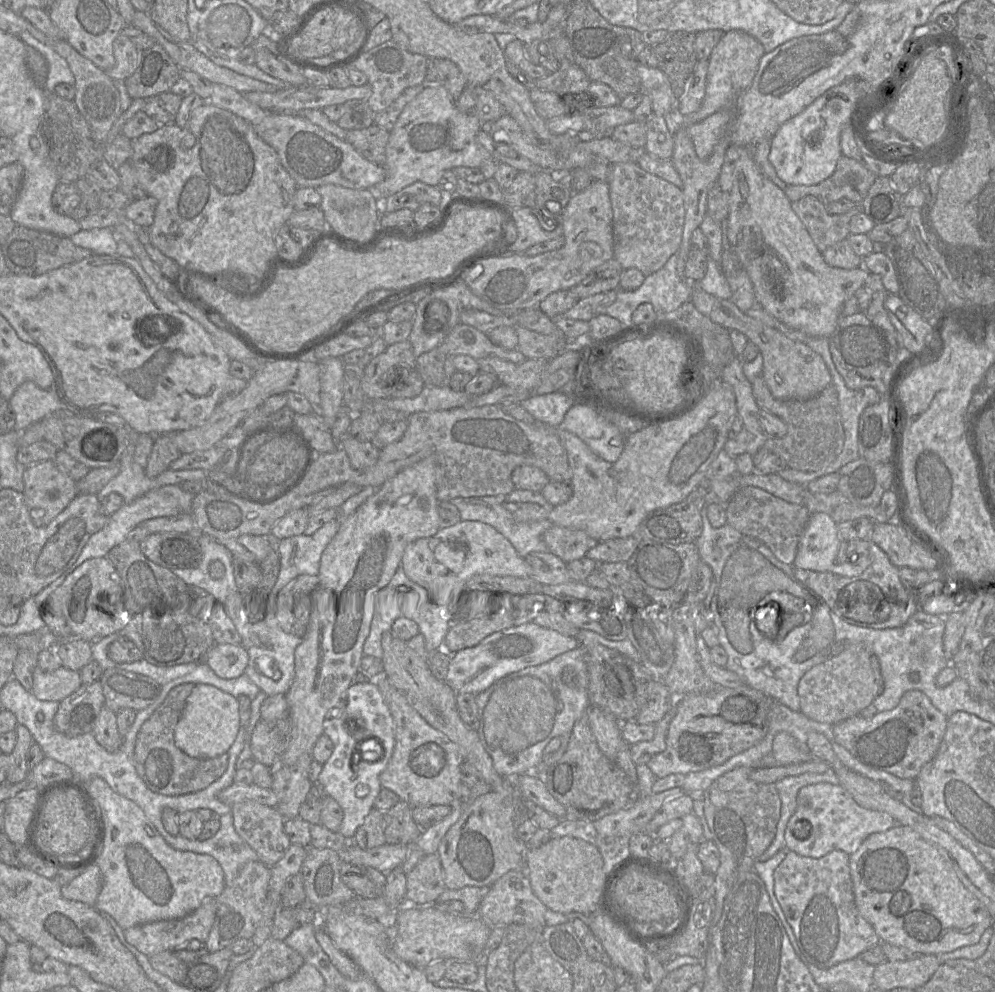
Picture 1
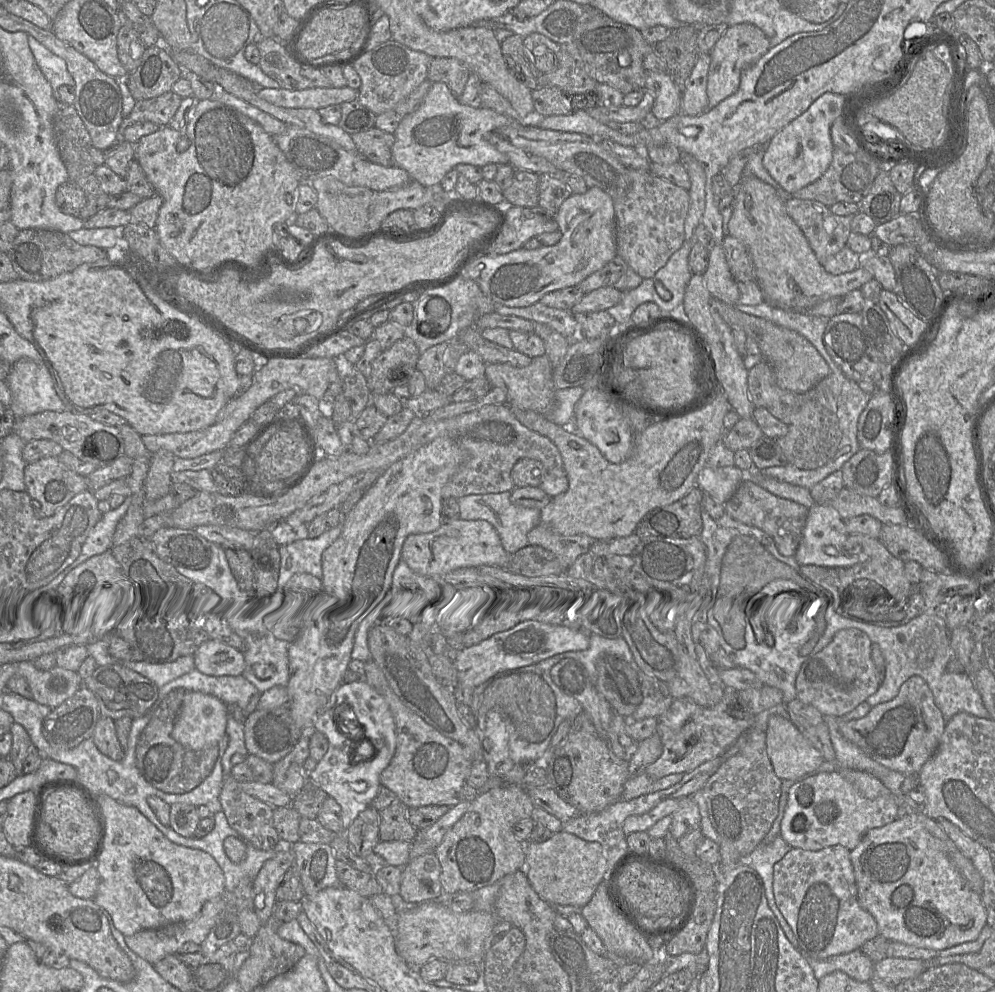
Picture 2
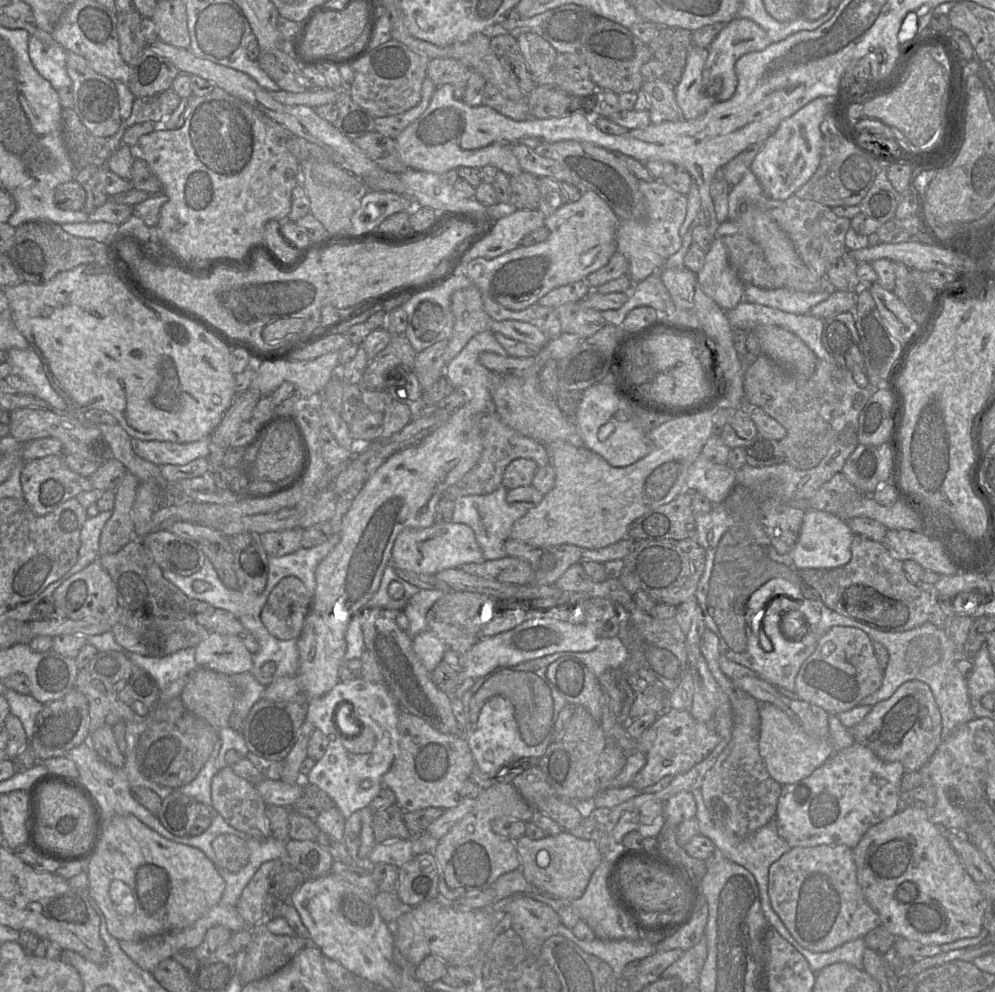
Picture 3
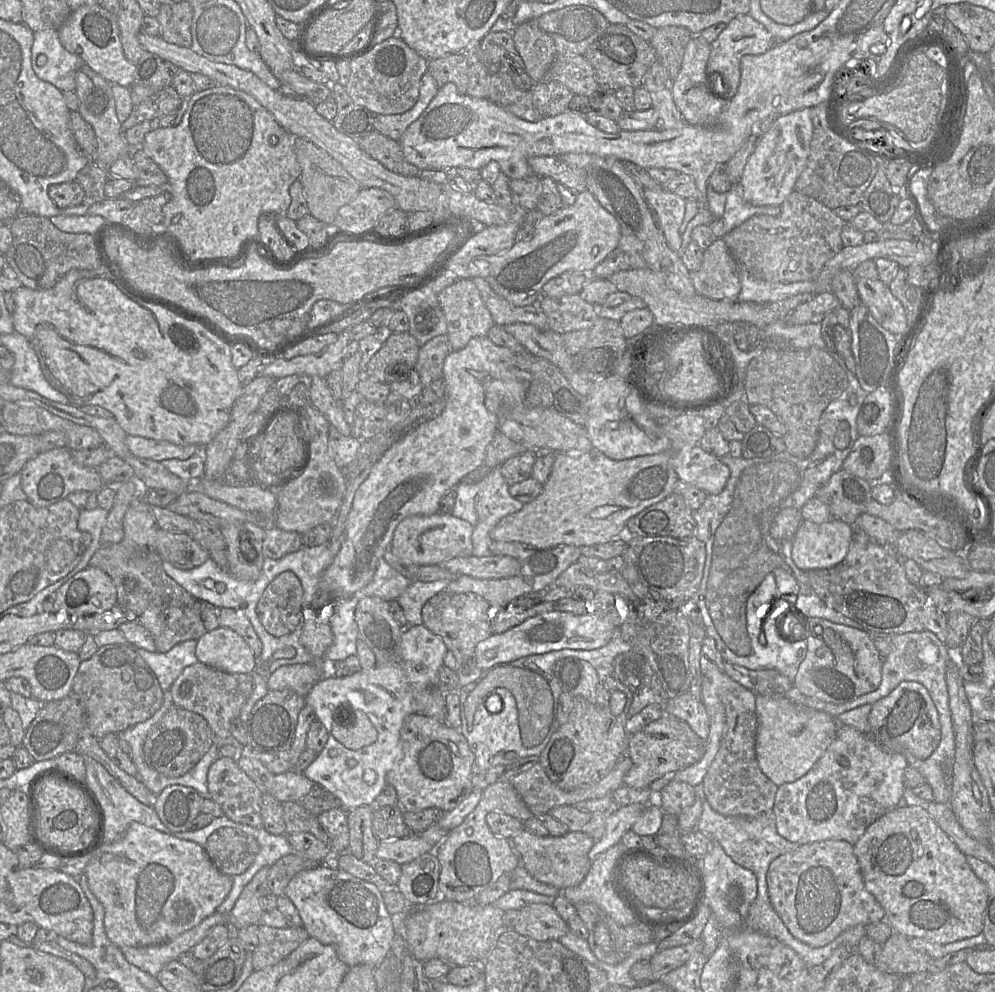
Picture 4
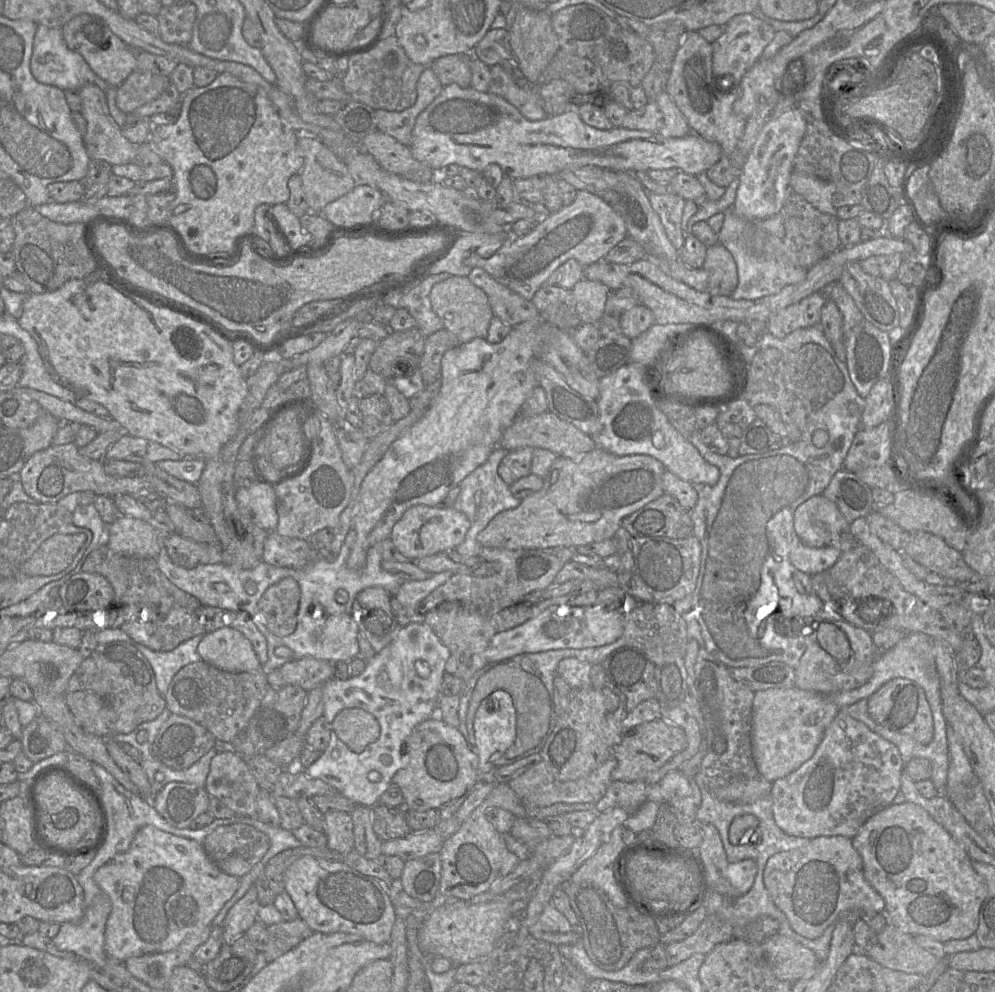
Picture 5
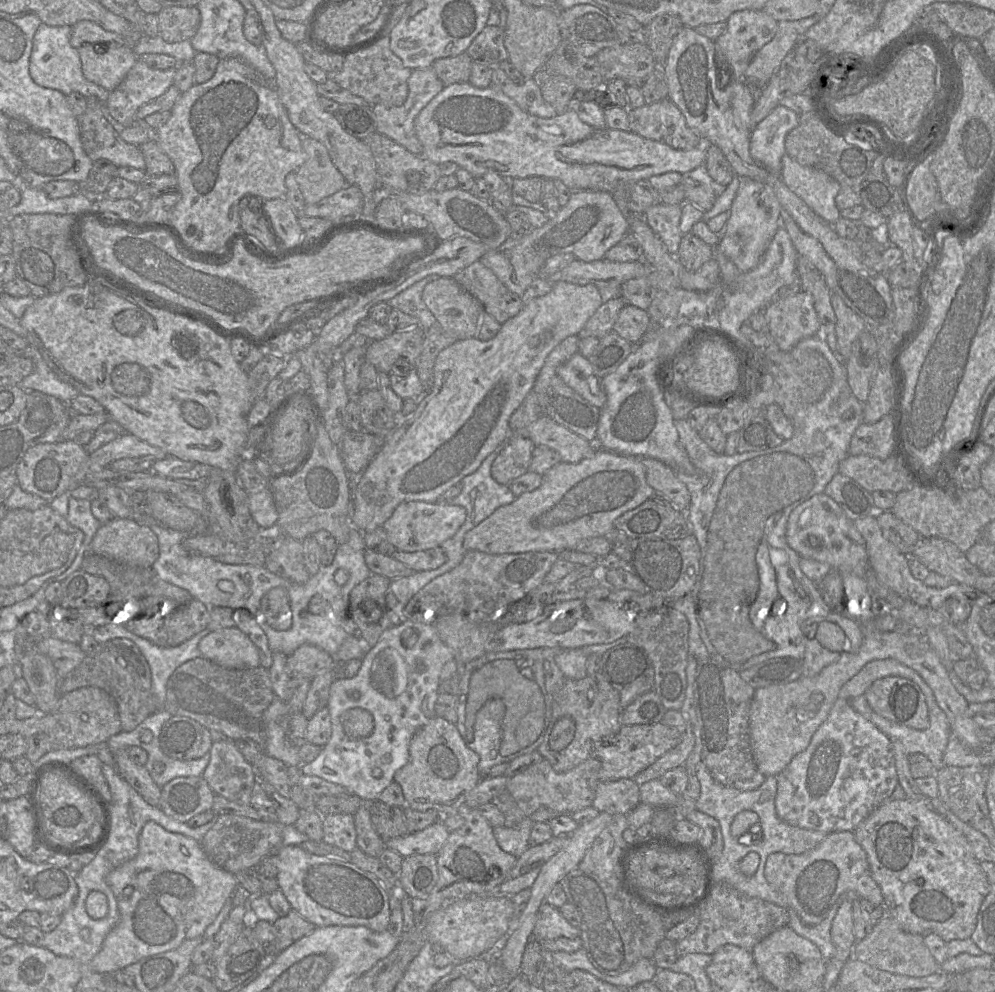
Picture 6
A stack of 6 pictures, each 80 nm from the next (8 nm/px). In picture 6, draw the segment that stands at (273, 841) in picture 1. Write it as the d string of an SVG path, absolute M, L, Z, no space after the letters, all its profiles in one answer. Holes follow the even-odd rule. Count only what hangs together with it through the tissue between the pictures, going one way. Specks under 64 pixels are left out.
M223 738L213 741L210 760L202 778L215 795L244 805L249 805L256 784L256 771L234 744Z

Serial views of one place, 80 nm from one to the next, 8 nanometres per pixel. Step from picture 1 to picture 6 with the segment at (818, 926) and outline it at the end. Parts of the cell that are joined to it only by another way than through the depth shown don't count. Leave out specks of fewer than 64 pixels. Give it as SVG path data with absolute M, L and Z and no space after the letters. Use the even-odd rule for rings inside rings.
M851 831L830 833L815 848L803 854L770 854L766 859L764 876L786 901L788 909L792 909L808 926L821 923L834 906L838 908L850 895L875 905L884 905L881 889L872 878L866 852Z

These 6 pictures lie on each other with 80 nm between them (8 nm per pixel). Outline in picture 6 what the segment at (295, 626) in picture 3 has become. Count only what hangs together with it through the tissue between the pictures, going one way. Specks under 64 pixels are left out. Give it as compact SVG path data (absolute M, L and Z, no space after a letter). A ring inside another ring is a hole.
M272 588L260 600L260 609L267 624L277 631L288 630L292 625L292 613L287 592Z

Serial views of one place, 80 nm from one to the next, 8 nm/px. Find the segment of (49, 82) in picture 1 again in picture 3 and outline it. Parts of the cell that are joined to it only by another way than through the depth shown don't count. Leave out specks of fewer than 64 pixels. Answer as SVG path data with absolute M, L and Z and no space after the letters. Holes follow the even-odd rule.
M30 35L28 51L34 68L56 91L73 86L66 70L66 50L61 45L46 46L38 38Z

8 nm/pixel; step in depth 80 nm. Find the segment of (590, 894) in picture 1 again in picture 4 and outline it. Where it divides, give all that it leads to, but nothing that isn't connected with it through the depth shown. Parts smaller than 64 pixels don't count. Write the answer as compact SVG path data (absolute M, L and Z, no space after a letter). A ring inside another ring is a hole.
M524 828L509 840L520 857L520 865L523 865L533 878L556 887L560 893L581 884L591 868L589 852L595 840L584 832L568 831L560 837L540 837Z

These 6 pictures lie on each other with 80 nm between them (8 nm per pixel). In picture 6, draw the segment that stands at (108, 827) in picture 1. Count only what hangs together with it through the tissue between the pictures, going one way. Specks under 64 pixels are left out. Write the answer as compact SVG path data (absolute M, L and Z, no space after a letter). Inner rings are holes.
M154 821L146 822L138 836L137 855L106 876L118 904L119 920L107 934L101 950L93 958L93 967L100 974L113 974L145 957L174 950L184 941L202 937L225 903L238 888L234 874L215 865L200 842L170 832Z

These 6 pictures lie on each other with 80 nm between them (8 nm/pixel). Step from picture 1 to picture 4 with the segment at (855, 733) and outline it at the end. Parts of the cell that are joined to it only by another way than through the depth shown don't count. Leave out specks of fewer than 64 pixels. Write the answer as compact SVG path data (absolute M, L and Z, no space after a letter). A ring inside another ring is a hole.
M915 681L901 682L888 696L875 702L868 722L870 733L867 736L881 747L891 752L909 753L919 760L929 758L941 740L935 704L926 687Z

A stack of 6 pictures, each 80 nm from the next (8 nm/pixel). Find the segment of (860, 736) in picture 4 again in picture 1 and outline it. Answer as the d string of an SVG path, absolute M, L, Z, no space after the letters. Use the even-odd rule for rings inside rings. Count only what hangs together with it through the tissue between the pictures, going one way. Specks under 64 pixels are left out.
M840 784L807 785L798 792L796 810L785 829L785 845L790 851L811 858L821 858L834 850L851 855L868 836L891 829L895 822L894 818L885 812L858 805Z

